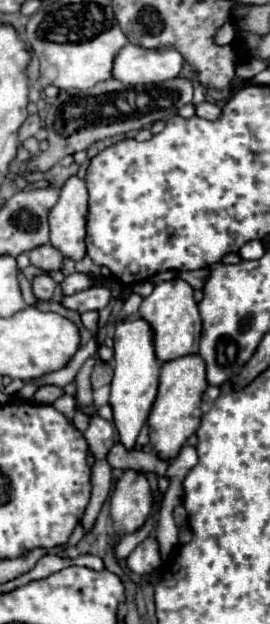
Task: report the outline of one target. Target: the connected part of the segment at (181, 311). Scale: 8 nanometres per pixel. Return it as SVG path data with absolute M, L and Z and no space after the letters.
M173 278L157 284L153 292L147 298L143 298L139 306L139 316L145 318L155 332L155 354L161 362L199 352L201 316L199 316L197 302L193 298L193 288L185 280Z

